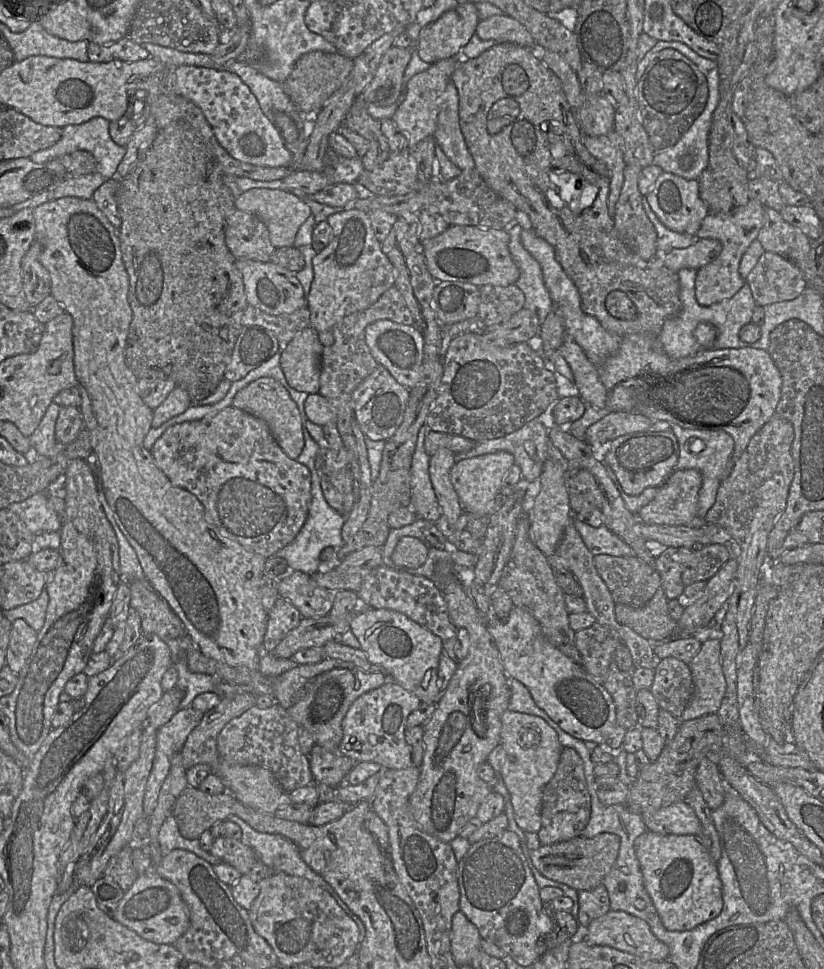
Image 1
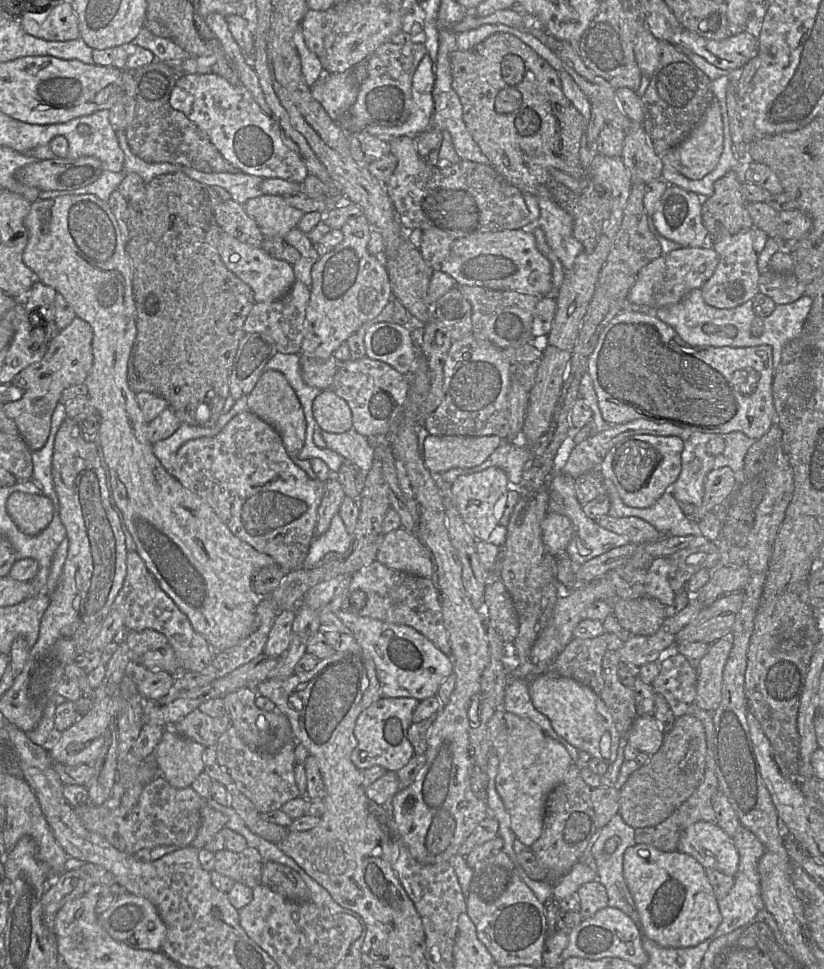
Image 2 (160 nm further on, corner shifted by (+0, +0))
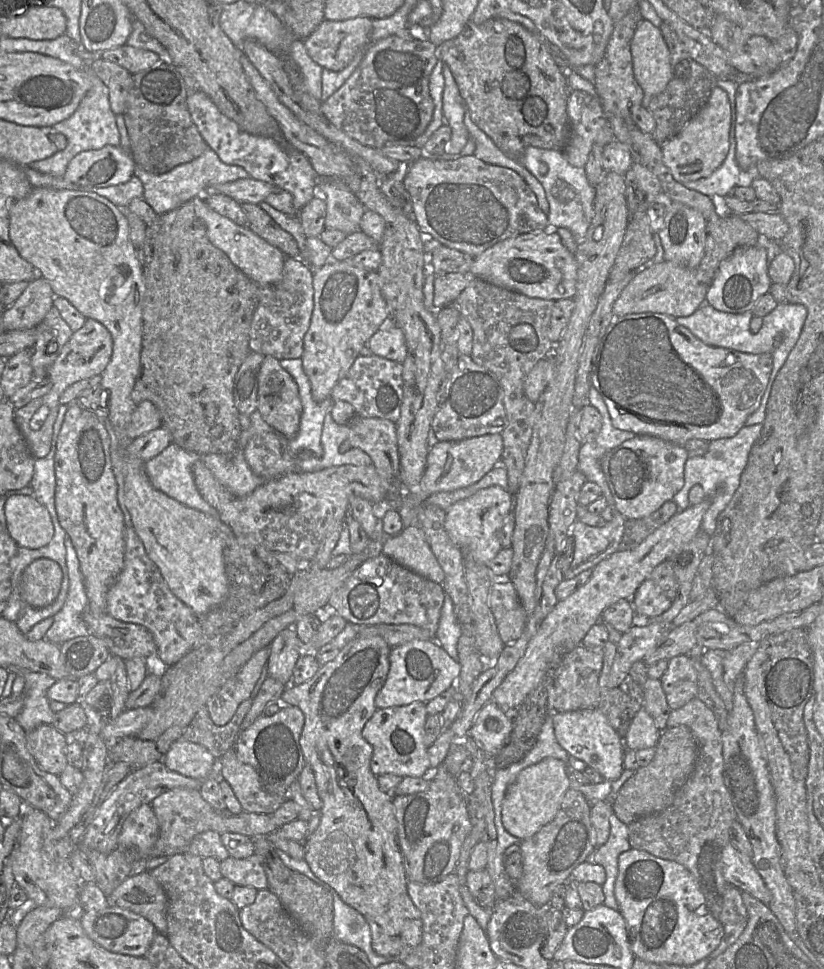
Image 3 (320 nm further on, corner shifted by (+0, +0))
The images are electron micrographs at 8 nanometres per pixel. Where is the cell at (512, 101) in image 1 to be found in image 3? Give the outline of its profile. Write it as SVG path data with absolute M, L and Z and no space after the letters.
M502 18L489 19L479 25L469 21L458 36L437 47L437 59L449 67L458 86L460 95L464 99L467 109L470 112L472 121L479 129L486 133L507 156L520 161L524 150L529 146L563 151L569 138L570 124L567 114L567 104L571 90L567 85L566 77L562 69L553 59L549 45L536 32L531 32L519 23Z

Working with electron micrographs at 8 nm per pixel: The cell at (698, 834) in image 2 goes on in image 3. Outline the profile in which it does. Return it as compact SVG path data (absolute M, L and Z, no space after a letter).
M732 844L726 845L721 854L723 876L728 884L768 905L772 895L752 860Z

